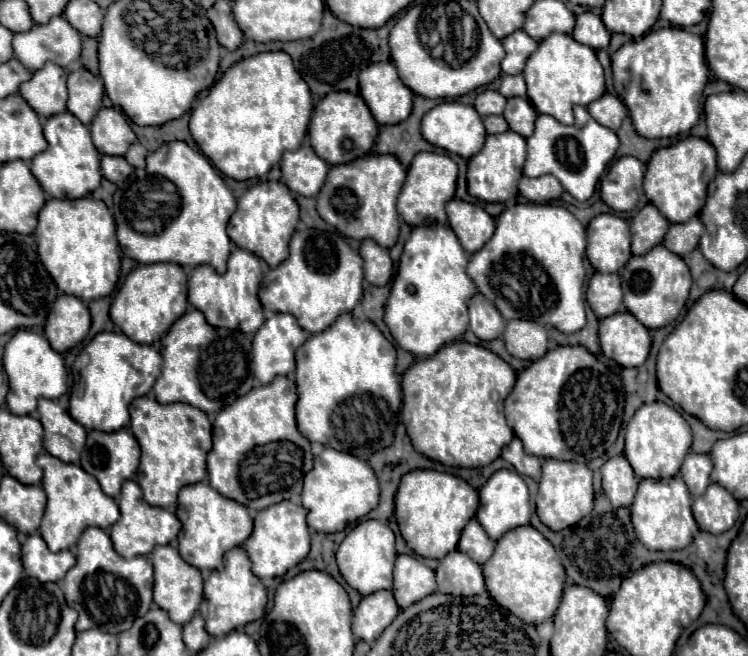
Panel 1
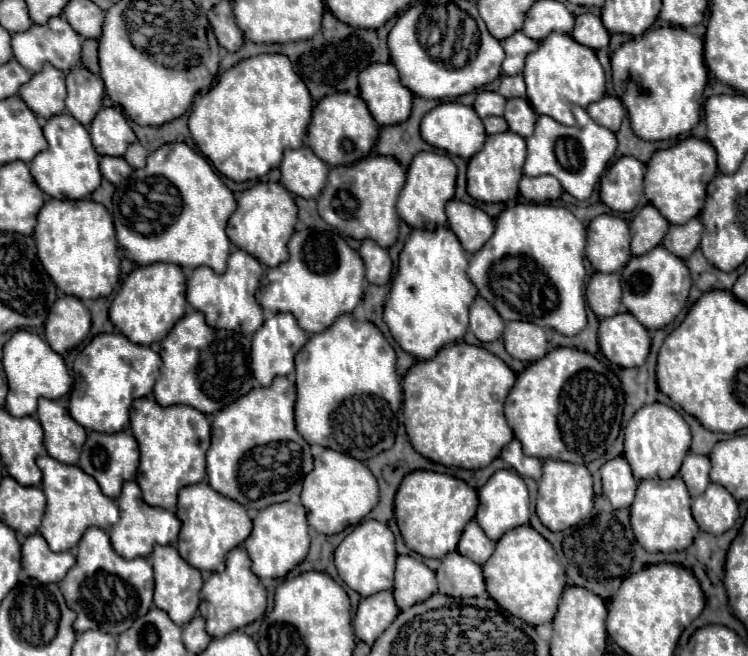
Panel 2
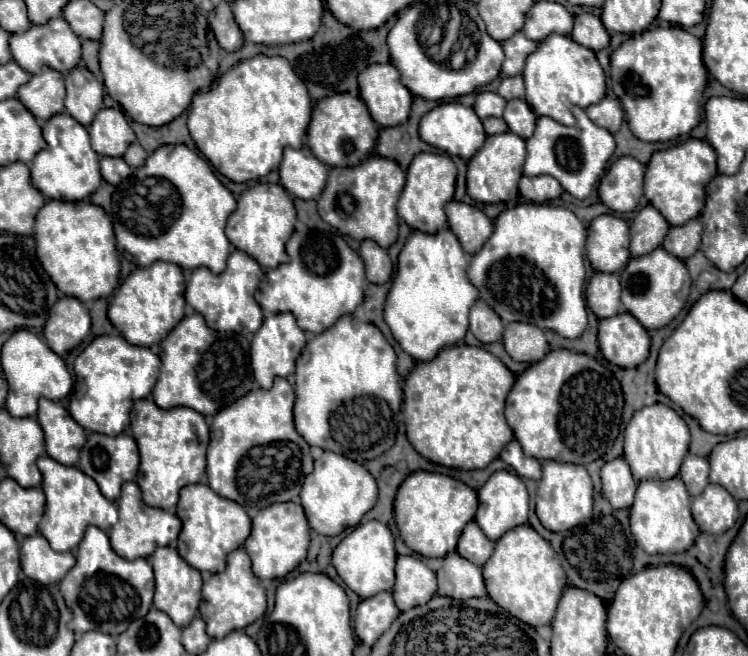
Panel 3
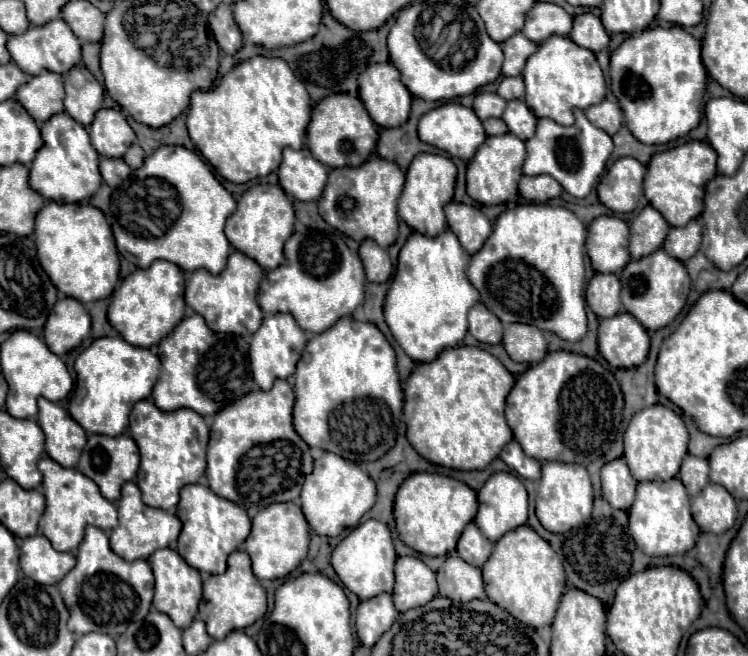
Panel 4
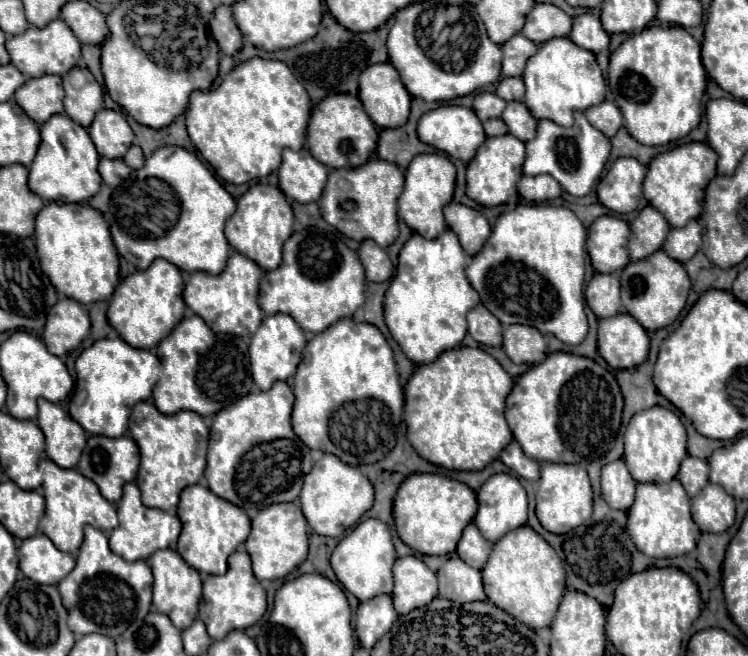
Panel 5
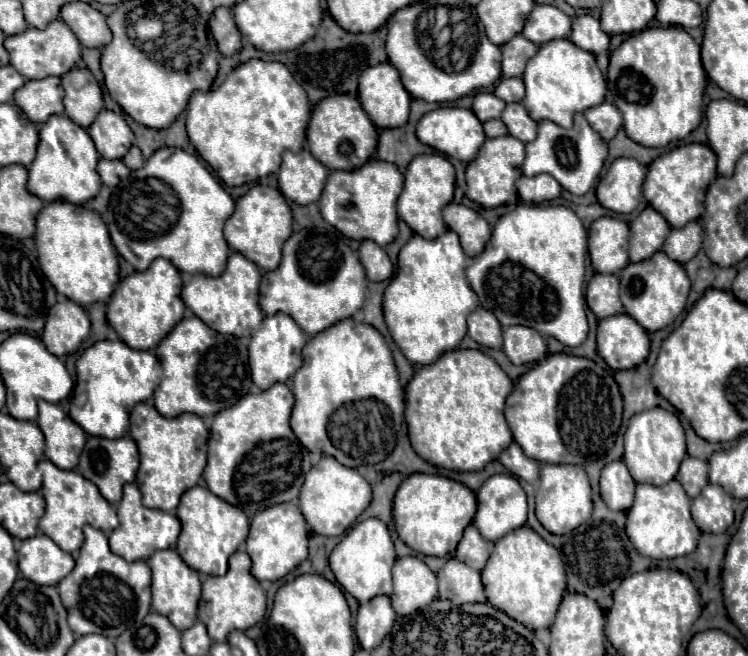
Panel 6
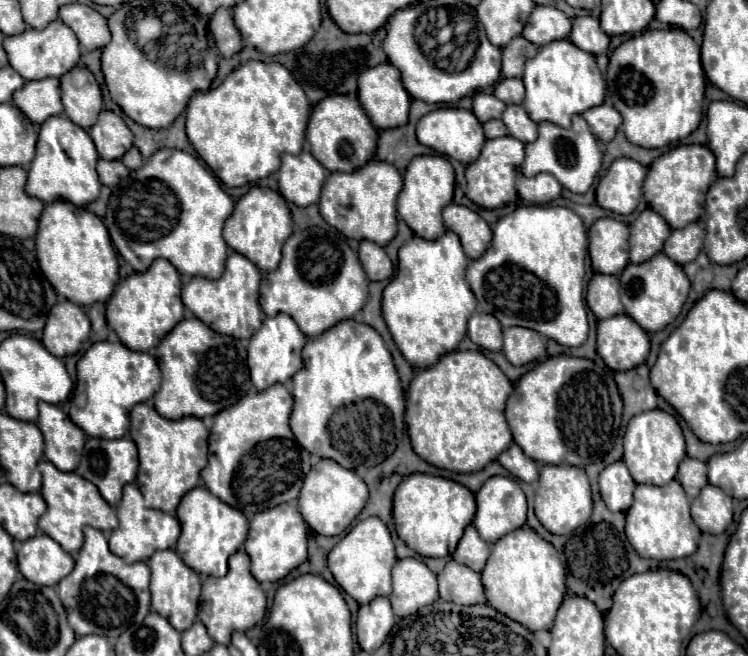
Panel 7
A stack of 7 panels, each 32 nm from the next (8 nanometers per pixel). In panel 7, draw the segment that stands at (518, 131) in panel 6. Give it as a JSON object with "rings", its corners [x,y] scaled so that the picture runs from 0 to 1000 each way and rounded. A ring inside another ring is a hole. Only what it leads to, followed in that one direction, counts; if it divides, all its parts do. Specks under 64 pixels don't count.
{"rings":[[[679,159],[671,174],[671,186],[676,189],[679,204],[693,210],[695,216],[706,220],[706,216],[717,213],[719,189],[703,174],[703,168],[695,159]]]}

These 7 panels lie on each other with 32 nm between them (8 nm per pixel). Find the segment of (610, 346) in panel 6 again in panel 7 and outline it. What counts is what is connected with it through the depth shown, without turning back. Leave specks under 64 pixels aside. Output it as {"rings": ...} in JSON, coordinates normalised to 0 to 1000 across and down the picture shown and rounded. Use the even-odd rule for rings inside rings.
{"rings":[[[837,479],[799,491],[799,540],[818,564],[842,564],[861,555],[869,537],[866,509]]]}

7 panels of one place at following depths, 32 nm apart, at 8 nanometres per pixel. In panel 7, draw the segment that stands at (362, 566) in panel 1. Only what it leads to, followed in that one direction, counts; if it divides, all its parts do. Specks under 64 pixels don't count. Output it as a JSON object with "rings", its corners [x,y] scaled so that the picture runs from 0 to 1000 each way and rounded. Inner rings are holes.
{"rings":[[[503,787],[481,793],[439,845],[441,872],[447,875],[449,887],[479,921],[492,921],[492,915],[500,915],[503,909],[521,909],[524,902],[521,869],[527,857],[529,857],[529,841],[527,841],[524,817],[516,799]]]}

